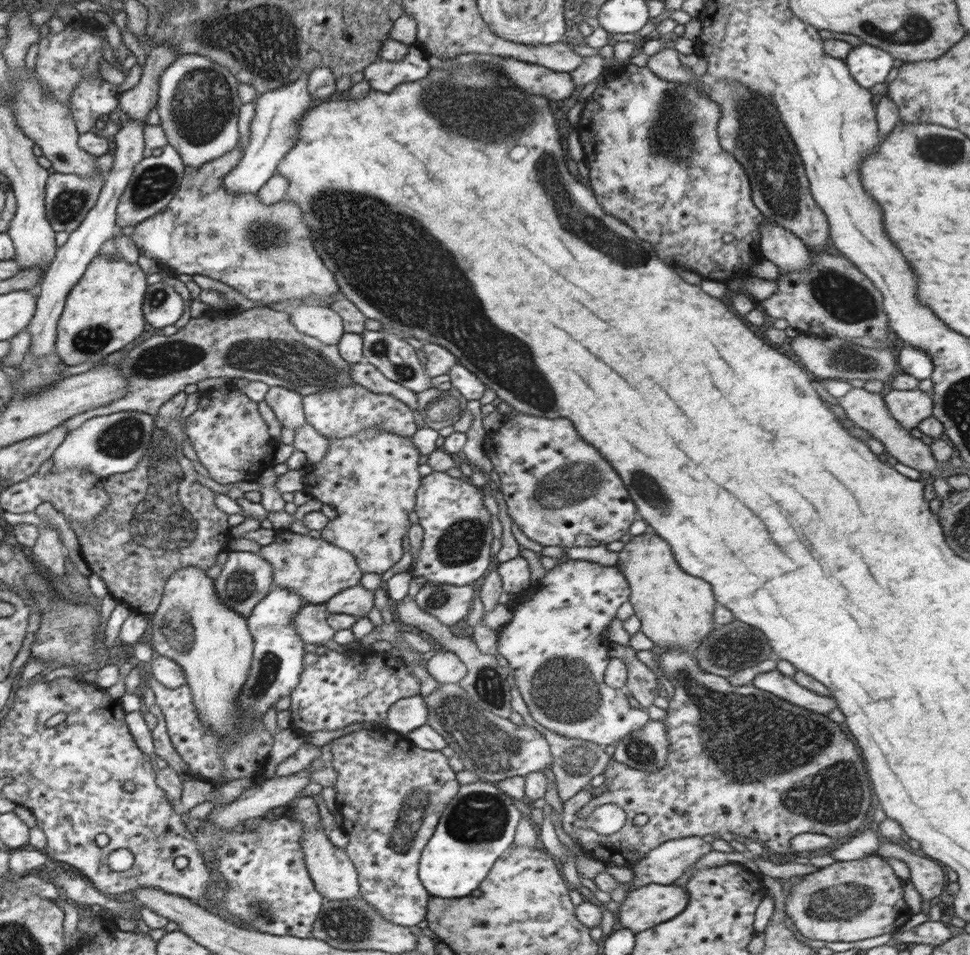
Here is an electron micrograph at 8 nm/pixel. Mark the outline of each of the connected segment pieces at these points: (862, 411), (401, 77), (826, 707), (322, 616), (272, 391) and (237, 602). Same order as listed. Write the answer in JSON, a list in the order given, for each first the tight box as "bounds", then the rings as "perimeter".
[{"bounds":[840,382,939,474],"perimeter":[[[854,382],[853,389],[841,398],[840,407],[844,409],[847,418],[856,426],[867,430],[870,436],[880,440],[887,450],[886,454],[896,458],[900,464],[906,464],[910,468],[915,468],[920,472],[929,472],[929,474],[937,468],[939,462],[933,457],[931,448],[921,439],[912,437],[910,430],[890,415],[882,393],[868,392],[864,388],[864,384]]]},{"bounds":[363,42,430,92],"perimeter":[[[414,42],[408,56],[402,62],[379,59],[367,66],[363,70],[363,74],[364,80],[368,82],[371,90],[392,92],[403,82],[424,78],[430,69],[428,53],[418,42]]]},{"bounds":[752,669,836,714],"perimeter":[[[778,669],[759,673],[752,685],[766,693],[776,694],[778,698],[802,706],[812,712],[826,714],[836,708],[834,698],[818,695],[794,682],[793,678],[783,676]]]},{"bounds":[294,604,336,645],"perimeter":[[[305,604],[294,616],[294,630],[305,644],[324,645],[334,639],[336,630],[327,624],[327,606]]]},{"bounds":[263,386,307,430],"perimeter":[[[272,386],[264,388],[263,398],[284,427],[296,430],[307,422],[300,393],[288,387]]]},{"bounds":[215,550,273,618],"perimeter":[[[228,550],[228,557],[220,575],[215,579],[215,591],[218,598],[234,610],[236,614],[248,618],[264,596],[273,587],[273,568],[270,562],[262,558],[259,553],[231,551]]]}]

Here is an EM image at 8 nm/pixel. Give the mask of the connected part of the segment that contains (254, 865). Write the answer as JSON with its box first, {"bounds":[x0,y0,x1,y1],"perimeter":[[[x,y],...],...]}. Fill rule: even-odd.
{"bounds":[192,807,325,938],"perimeter":[[[283,807],[272,809],[261,817],[248,819],[227,831],[221,831],[217,824],[204,819],[203,828],[192,831],[193,839],[198,850],[202,852],[207,868],[210,869],[210,875],[212,870],[217,870],[222,875],[222,879],[228,883],[228,891],[221,904],[231,916],[237,916],[258,932],[274,936],[310,938],[313,936],[314,921],[325,900],[316,891],[305,865],[301,847],[305,824],[285,815],[283,809]],[[211,840],[217,840],[217,845],[211,845]]]}

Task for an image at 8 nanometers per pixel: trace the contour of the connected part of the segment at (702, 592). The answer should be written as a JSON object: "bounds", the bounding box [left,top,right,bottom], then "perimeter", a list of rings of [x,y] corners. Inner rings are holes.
{"bounds":[615,533,717,651],"perimeter":[[[656,533],[632,536],[618,552],[618,558],[615,566],[628,581],[629,602],[641,621],[641,632],[656,646],[694,651],[715,625],[717,602],[710,584],[682,570],[670,546]]]}

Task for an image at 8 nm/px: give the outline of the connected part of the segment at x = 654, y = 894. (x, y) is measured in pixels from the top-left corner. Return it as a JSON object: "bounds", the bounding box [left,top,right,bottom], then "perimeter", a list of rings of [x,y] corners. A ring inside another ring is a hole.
{"bounds":[618,883,689,935],"perimeter":[[[650,883],[628,893],[621,902],[618,908],[620,924],[637,935],[677,917],[689,900],[683,887]]]}

